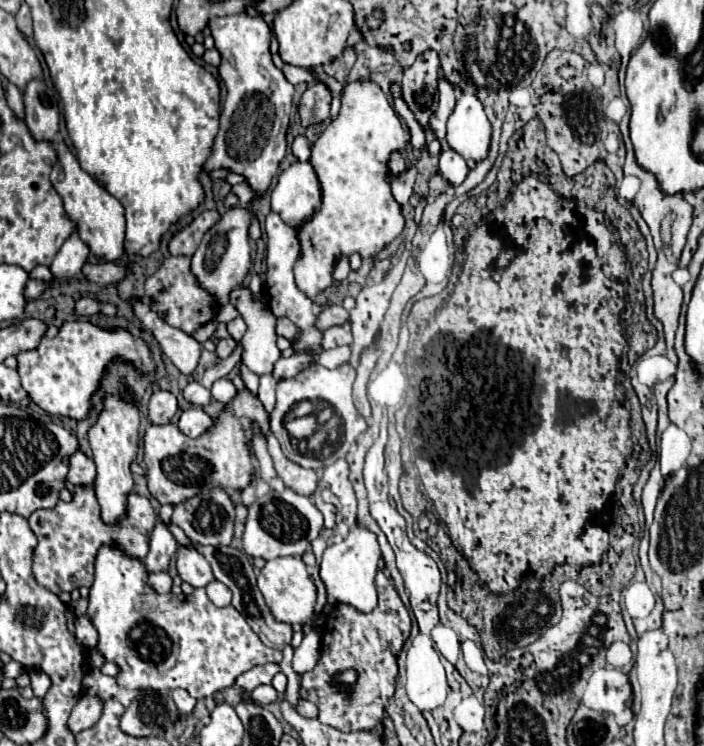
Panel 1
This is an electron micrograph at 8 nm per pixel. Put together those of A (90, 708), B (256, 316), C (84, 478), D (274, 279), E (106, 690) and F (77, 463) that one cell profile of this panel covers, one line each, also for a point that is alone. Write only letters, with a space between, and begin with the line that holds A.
A
B
C F
D
E

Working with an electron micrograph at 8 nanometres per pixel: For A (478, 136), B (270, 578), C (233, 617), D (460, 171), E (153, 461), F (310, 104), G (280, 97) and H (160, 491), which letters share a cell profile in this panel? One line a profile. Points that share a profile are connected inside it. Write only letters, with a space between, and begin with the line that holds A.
A
B
C
D
E H
F
G

